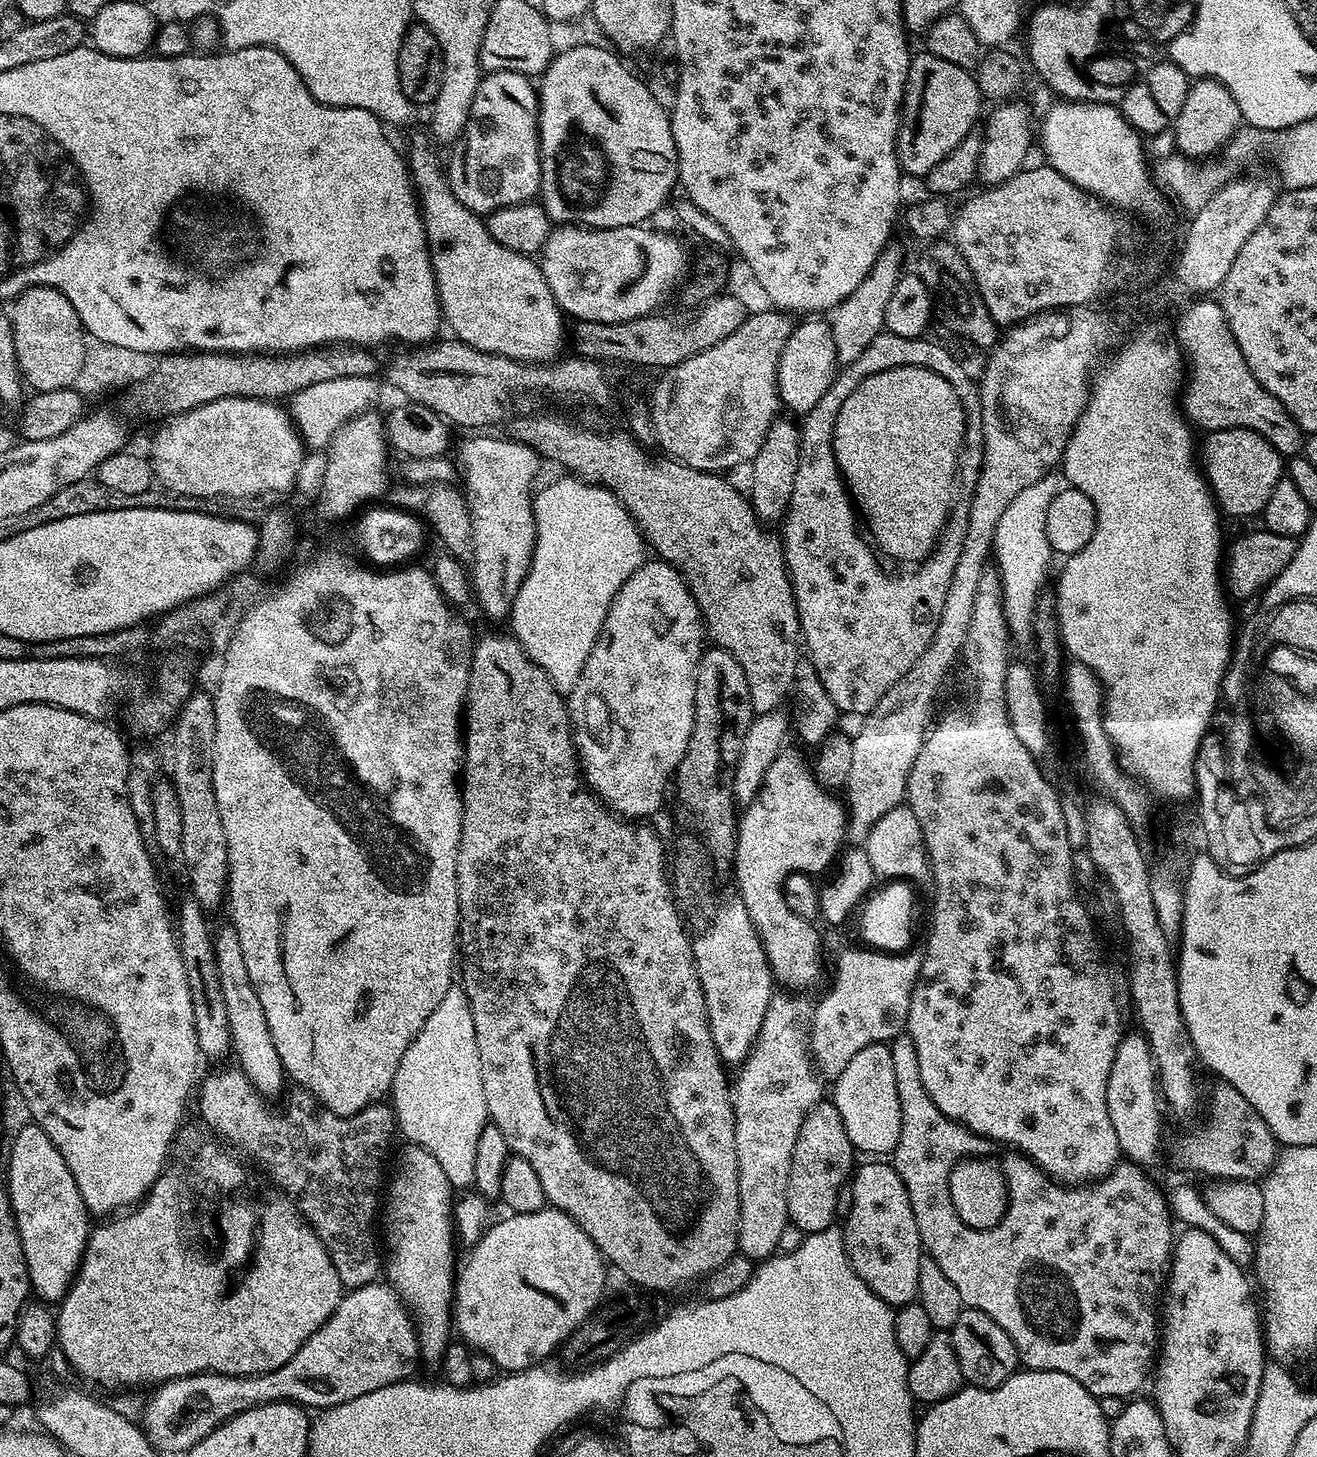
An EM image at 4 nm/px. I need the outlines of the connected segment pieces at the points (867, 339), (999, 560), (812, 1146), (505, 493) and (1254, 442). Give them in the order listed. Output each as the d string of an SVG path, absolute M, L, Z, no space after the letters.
M889 246L885 248L878 259L875 260L874 266L862 280L860 286L843 301L830 316L831 332L834 334L834 344L836 350L836 360L839 365L846 365L854 362L862 351L866 350L870 342L882 332L886 316L887 303L894 294L894 288L903 273L902 264L904 262L903 252Z
M1049 474L1038 478L1032 486L1015 495L1010 506L1002 513L994 533L991 555L994 567L1002 582L1004 613L1008 634L1013 641L1024 644L1033 639L1032 622L1036 605L1040 602L1040 583L1048 576L1048 567L1054 559L1054 551L1047 540L1046 512L1054 496L1062 489L1059 475Z
M821 1102L816 1104L810 1114L802 1122L802 1130L798 1134L798 1142L794 1146L792 1165L788 1175L786 1186L786 1202L788 1203L788 1219L793 1225L801 1228L801 1233L821 1232L833 1227L836 1220L836 1207L838 1206L838 1192L842 1186L849 1183L854 1172L852 1164L854 1149L850 1138L846 1134L846 1126L843 1125L842 1115L838 1112L832 1102Z
M472 434L469 440L461 442L458 467L473 524L474 560L470 565L470 583L474 600L490 619L507 621L536 549L532 483L540 472L542 458L530 446L514 439L499 440L488 435L492 434Z
M1227 428L1217 432L1208 432L1198 452L1204 478L1212 490L1216 507L1225 517L1256 516L1263 513L1266 502L1270 502L1270 493L1286 472L1285 457L1280 455L1262 434L1245 428Z

